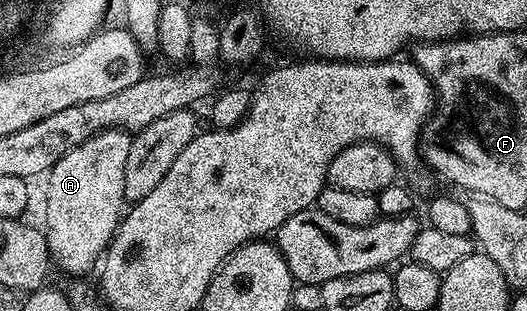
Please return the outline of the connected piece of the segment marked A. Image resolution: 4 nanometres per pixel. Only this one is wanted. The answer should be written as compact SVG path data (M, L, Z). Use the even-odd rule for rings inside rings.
M77 146L47 171L29 175L24 181L27 190L26 208L33 209L35 205L43 207L43 232L47 238L50 258L56 266L58 264L69 273L79 273L93 259L98 260L108 248L119 224L119 209L113 204L117 197L107 195L103 199L97 199L97 195L93 195L95 179L87 171L87 167L93 167L93 163L87 153L89 147L83 151Z

